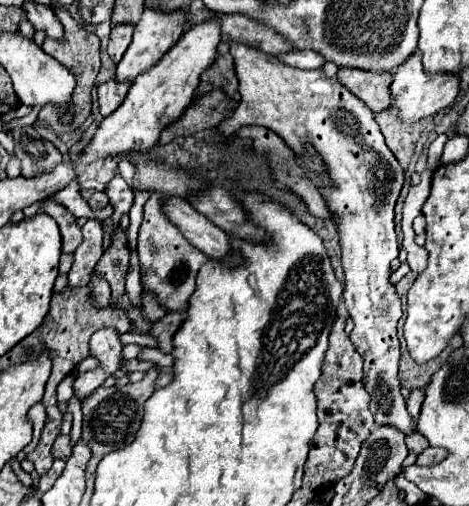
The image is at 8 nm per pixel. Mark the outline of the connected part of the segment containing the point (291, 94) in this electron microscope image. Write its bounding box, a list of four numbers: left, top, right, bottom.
[219,45,415,435]

